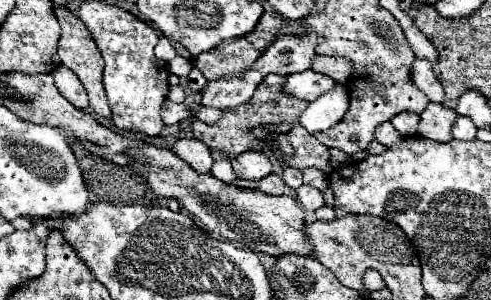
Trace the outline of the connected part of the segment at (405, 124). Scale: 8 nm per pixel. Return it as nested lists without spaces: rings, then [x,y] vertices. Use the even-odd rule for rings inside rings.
[[[401,112],[397,114],[391,124],[397,128],[397,132],[407,138],[407,136],[413,136],[417,132],[417,124],[419,124],[419,116],[413,114],[413,112]]]

